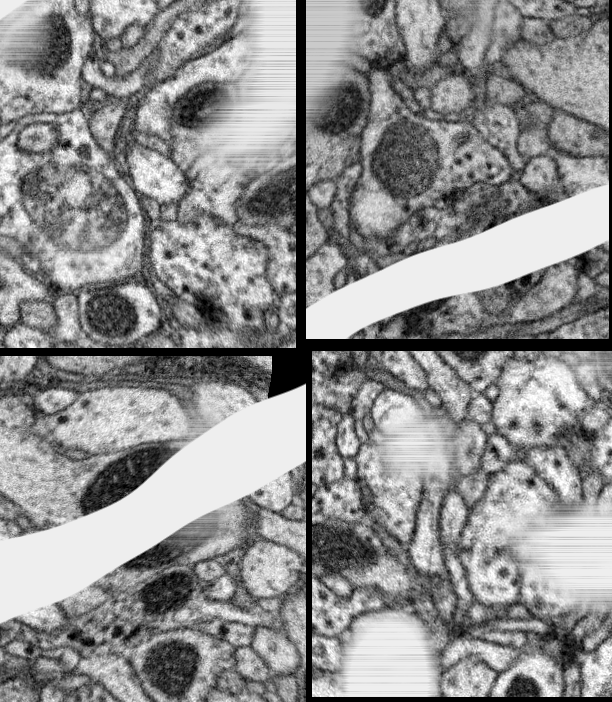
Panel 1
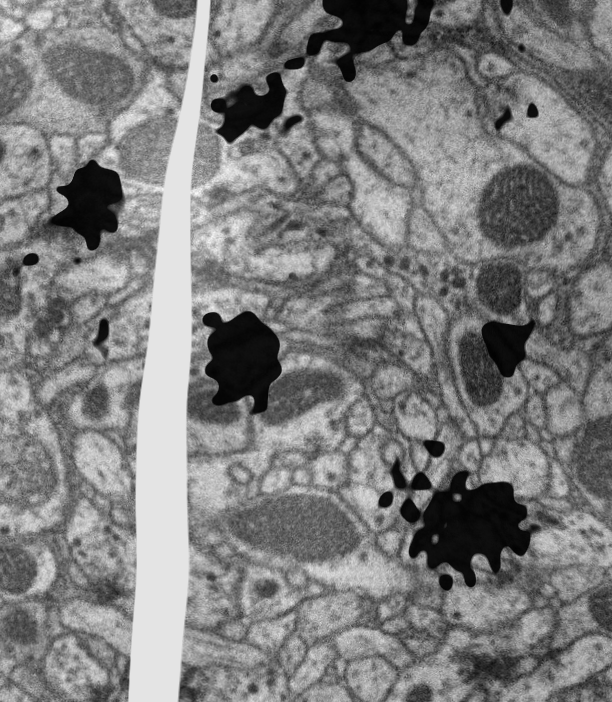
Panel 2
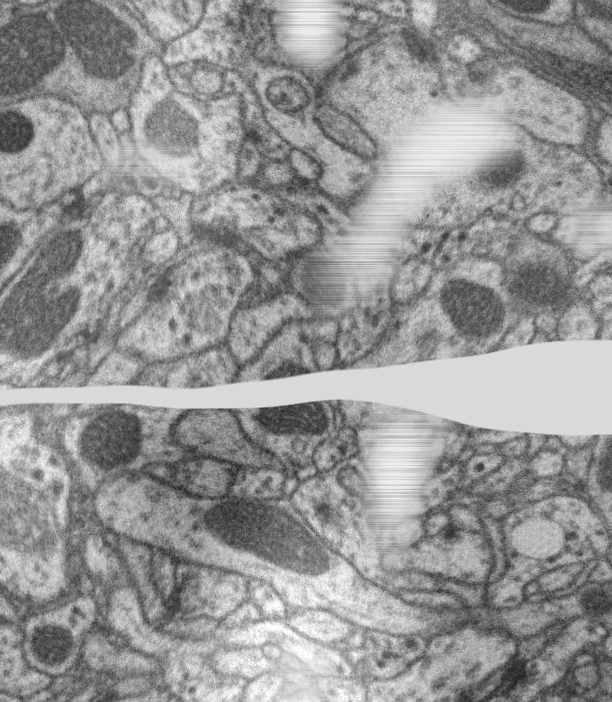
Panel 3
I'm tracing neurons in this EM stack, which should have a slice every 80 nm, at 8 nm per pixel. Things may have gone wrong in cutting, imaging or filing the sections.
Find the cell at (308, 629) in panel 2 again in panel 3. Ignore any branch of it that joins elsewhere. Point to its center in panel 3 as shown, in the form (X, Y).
(323, 626)

